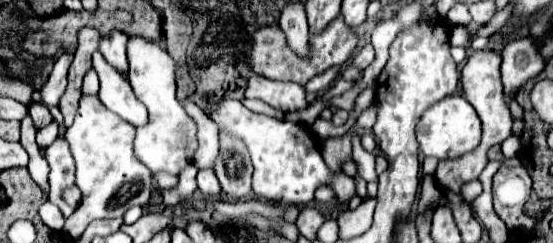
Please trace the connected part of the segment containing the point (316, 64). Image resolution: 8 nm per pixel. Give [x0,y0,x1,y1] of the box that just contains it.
[246,16,358,86]

